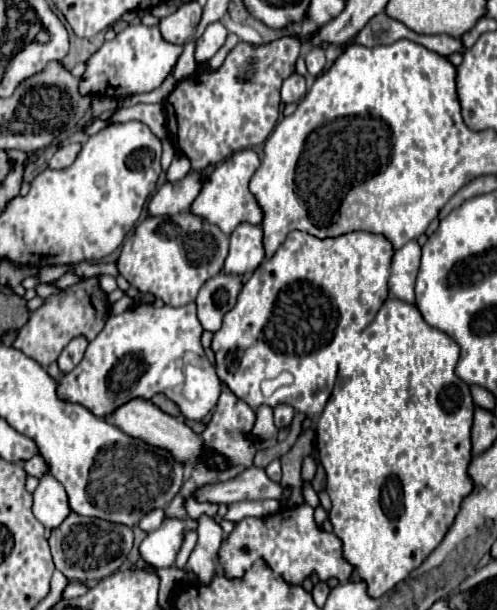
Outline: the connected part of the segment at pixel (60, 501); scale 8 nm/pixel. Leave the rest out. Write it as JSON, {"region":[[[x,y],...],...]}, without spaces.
{"region":[[[43,475],[33,493],[33,515],[47,527],[55,529],[71,513],[67,503],[67,493],[63,485],[51,475]]]}

